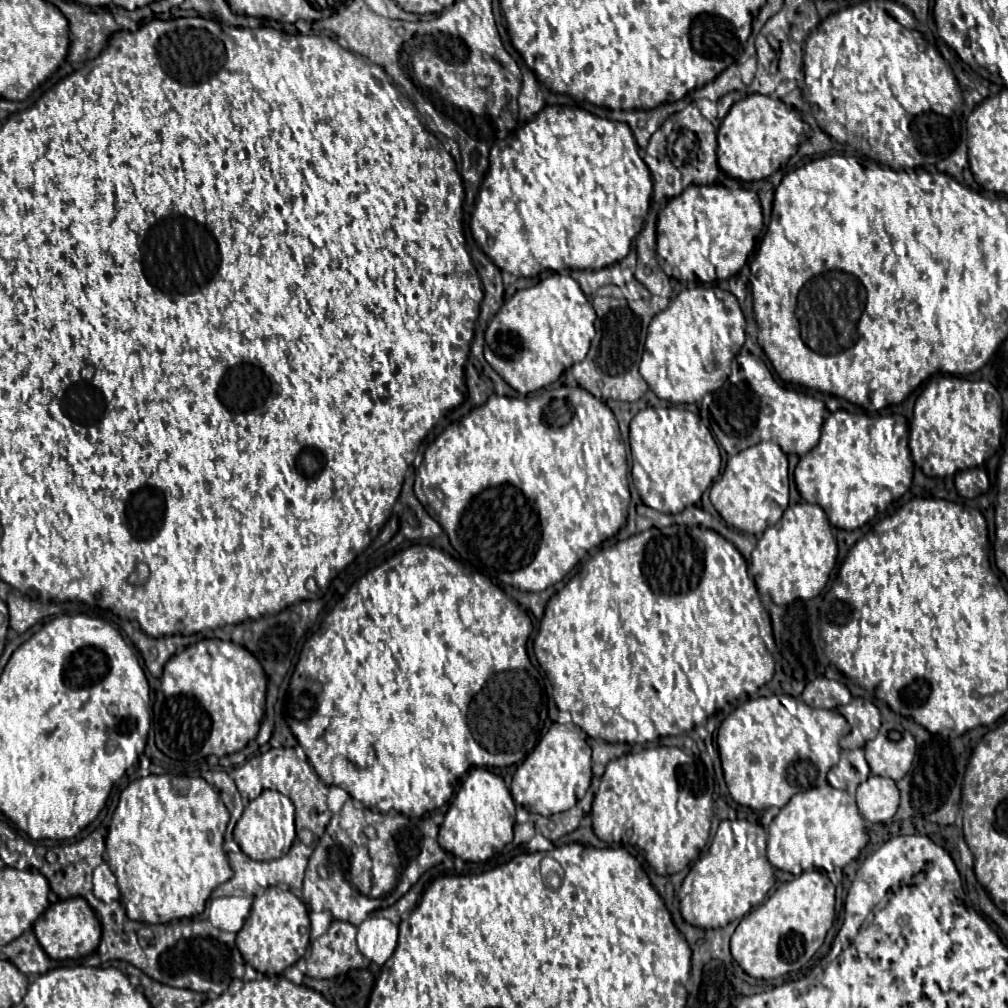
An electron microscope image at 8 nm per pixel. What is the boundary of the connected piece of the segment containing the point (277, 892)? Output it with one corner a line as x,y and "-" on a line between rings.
268,887
260,897
254,899
248,921
236,935
236,945
244,961
264,975
278,975
286,967
298,963
306,955
308,943
310,943
308,909
292,891
282,891
280,887

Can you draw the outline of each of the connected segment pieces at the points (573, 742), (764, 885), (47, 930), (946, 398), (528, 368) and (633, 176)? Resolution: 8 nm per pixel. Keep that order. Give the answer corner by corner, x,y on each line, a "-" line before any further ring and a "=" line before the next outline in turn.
554,723
536,749
517,766
512,777
510,793
518,805
528,813
554,815
574,807
588,791
592,779
590,767
590,747
582,735
582,729
574,723
=
747,820
720,823
708,853
698,859
678,891
680,911
686,923
702,929
724,927
758,907
774,885
774,867
766,859
766,831
=
72,897
66,901
58,901
56,905
50,905
36,921
34,925
34,935
42,949
52,957
52,959
80,959
96,951
102,935
100,921
94,913
94,909
82,899
82,897
=
936,375
928,381
926,389
922,391
922,395
918,397
916,401
916,427
914,427
914,421
910,425
910,451
912,451
912,459
914,463
924,471
924,475
928,477
948,477
948,475
954,475
958,471
964,471
964,469
970,469
970,467
981,466
990,455
996,453
996,449
1000,447
1000,437
1002,437
1002,401
1000,401
1000,393
985,380
970,381
968,379
962,379
962,377
954,377
954,375
=
554,273
548,279
542,279
538,285
516,291
510,301
502,305
502,309
490,319
486,329
486,361
490,367
518,393
534,393
550,383
554,383
566,369
574,363
580,363
588,349
590,341
594,339
594,321
596,313
586,295
582,293
580,285
568,274
=
546,105
534,119
530,119
524,127
510,133
504,141
498,141
490,151
490,169
482,181
480,195
476,201
476,209
472,213
470,229
476,243
482,251
494,261
494,265
502,271
508,271
516,277
534,279
543,271
562,271
562,269
602,269
612,263
622,261
632,245
632,239
640,233
644,219
648,215
648,207
652,200
652,175
650,169
638,155
638,145
634,135
626,123
618,123
606,118
596,117
578,107
560,107
560,105

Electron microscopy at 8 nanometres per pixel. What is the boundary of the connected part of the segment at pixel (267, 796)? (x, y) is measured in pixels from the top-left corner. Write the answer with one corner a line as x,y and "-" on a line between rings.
262,791
260,797
248,803
240,821
234,827
234,841
254,861
270,861
284,857
296,838
295,807
293,802
278,791

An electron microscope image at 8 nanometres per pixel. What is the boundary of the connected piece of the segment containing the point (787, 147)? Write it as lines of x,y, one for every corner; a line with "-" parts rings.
748,95
732,105
718,129
716,157
722,171
740,181
758,181
778,171
802,143
804,122
800,113
776,97

